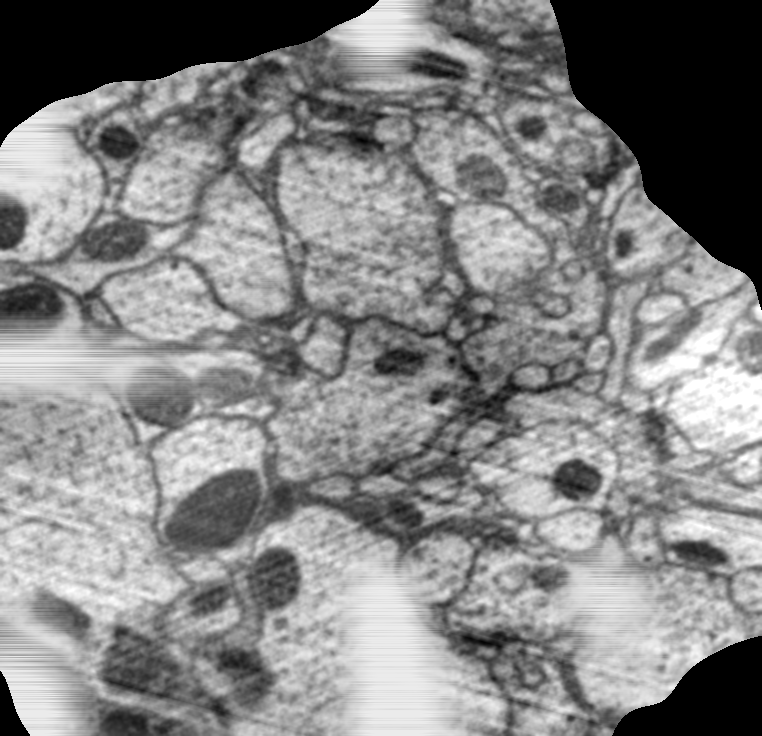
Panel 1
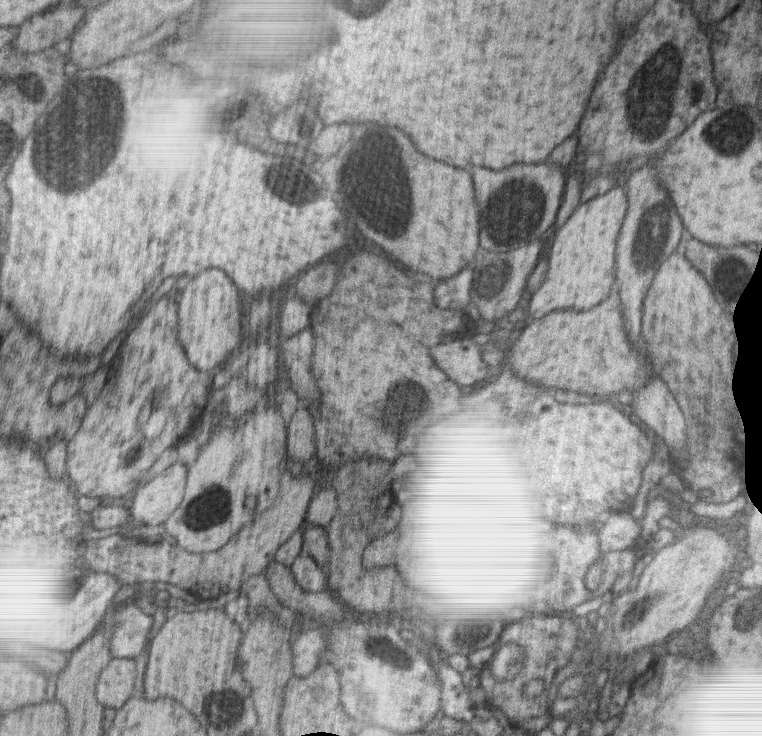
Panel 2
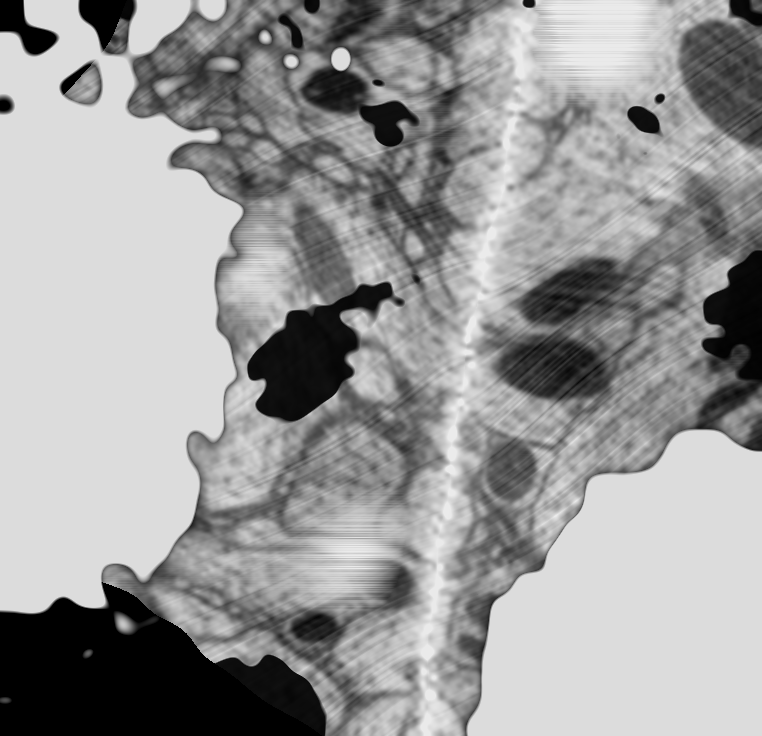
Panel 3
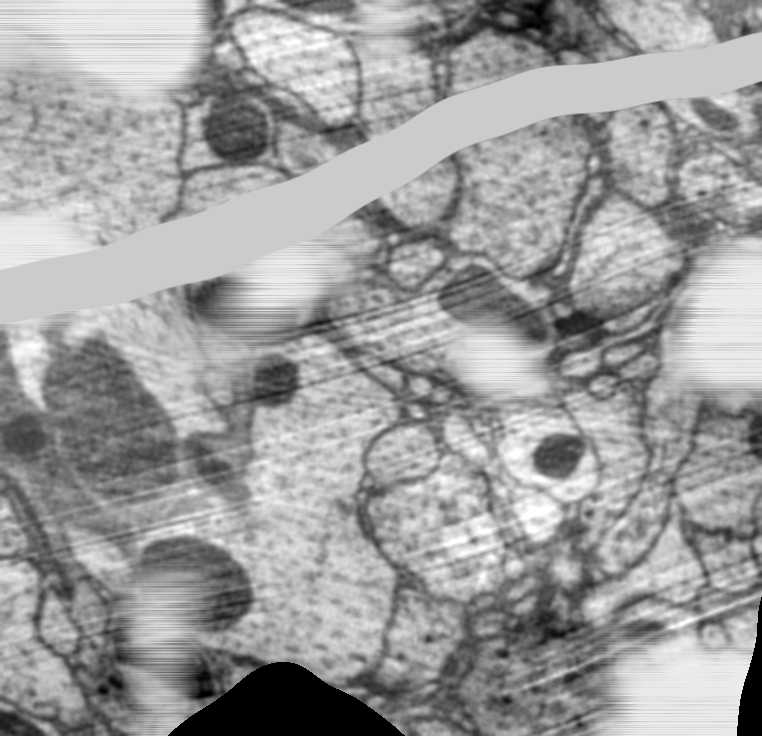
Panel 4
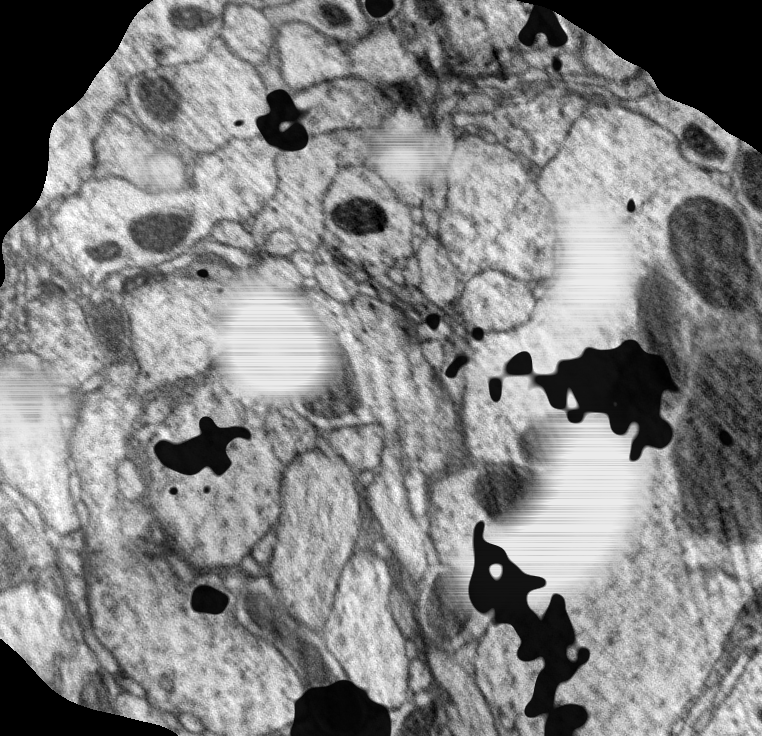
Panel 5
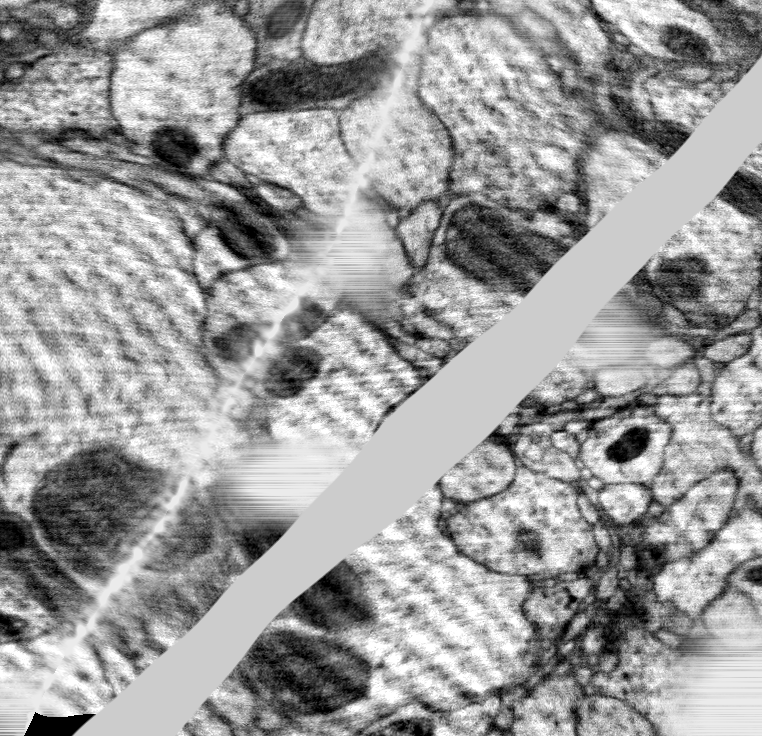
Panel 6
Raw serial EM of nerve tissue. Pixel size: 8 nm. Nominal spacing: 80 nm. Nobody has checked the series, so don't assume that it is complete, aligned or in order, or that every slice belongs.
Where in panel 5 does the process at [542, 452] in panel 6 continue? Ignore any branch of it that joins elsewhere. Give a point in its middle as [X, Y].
[438, 282]

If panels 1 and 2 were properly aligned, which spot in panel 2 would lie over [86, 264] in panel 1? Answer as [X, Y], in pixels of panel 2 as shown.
[652, 188]

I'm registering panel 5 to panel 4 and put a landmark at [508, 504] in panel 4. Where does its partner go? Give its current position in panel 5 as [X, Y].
[430, 201]

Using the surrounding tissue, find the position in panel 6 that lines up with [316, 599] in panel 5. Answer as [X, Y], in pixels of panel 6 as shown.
[354, 124]

